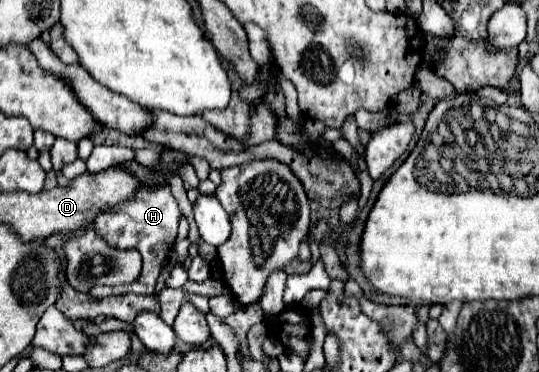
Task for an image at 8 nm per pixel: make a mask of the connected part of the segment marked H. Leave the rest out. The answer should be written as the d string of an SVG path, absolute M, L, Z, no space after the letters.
M168 185L160 189L142 189L140 193L136 193L136 197L132 197L132 201L124 201L124 205L116 205L116 209L96 217L94 229L104 237L104 241L108 241L116 249L138 249L144 259L144 265L142 265L140 277L132 285L120 285L120 287L96 285L90 289L90 295L92 297L108 297L108 295L124 295L124 293L154 295L160 269L164 267L168 253L178 237L180 217L182 213Z

